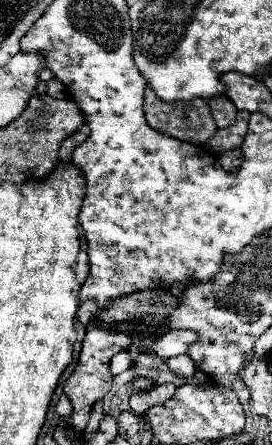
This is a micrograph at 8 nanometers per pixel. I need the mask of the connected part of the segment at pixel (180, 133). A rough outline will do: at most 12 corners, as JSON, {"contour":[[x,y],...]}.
{"contour":[[145,90],[155,130],[191,144],[217,132],[205,100],[167,104]]}

